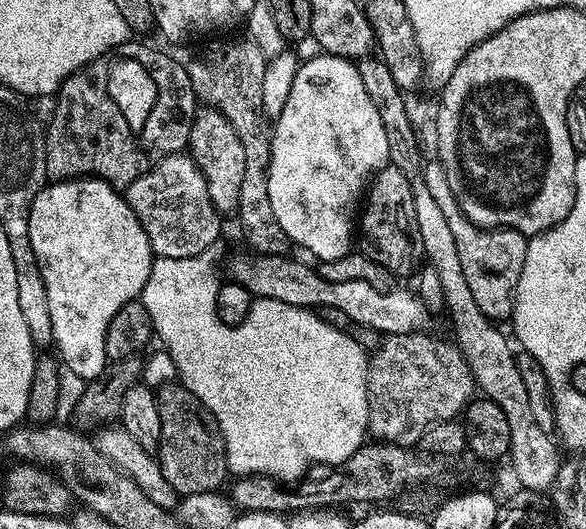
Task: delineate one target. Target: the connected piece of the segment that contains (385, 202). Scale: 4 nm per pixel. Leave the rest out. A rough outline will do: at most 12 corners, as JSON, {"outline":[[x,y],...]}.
{"outline":[[389,165],[360,214],[361,253],[392,276],[424,262],[408,176]]}

